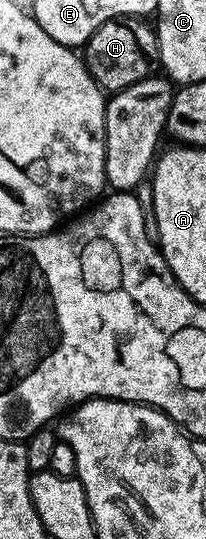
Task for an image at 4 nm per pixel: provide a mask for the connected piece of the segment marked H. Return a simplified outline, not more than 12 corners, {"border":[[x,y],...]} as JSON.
{"border":[[142,17],[104,21],[84,44],[103,92],[159,70],[158,33]]}

